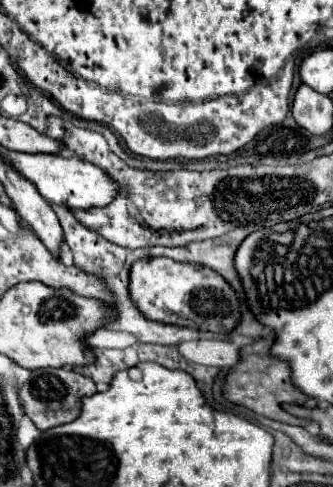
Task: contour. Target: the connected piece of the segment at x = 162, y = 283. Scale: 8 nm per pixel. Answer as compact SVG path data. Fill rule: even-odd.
M164 257L140 259L132 265L128 295L138 307L138 311L144 313L146 319L158 323L170 323L182 327L194 325L200 331L226 333L240 319L236 293L216 271L202 265L176 263Z

